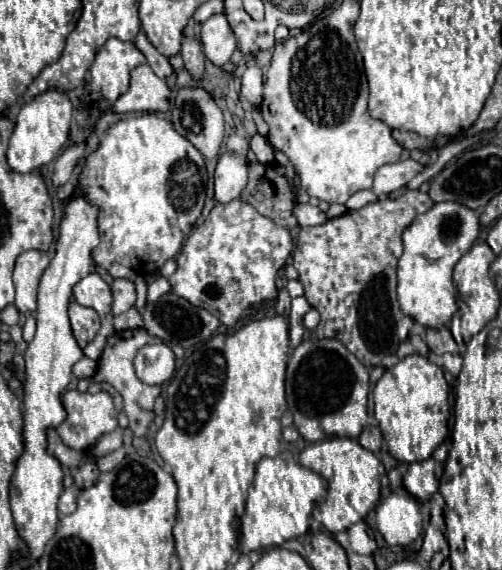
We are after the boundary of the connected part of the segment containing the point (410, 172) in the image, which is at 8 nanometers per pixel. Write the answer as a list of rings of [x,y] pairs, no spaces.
[[[405,160],[405,162],[395,162],[395,164],[387,164],[381,166],[375,172],[375,180],[373,180],[373,192],[379,194],[389,194],[401,186],[405,186],[413,176],[417,176],[423,170],[423,166],[415,160]]]

